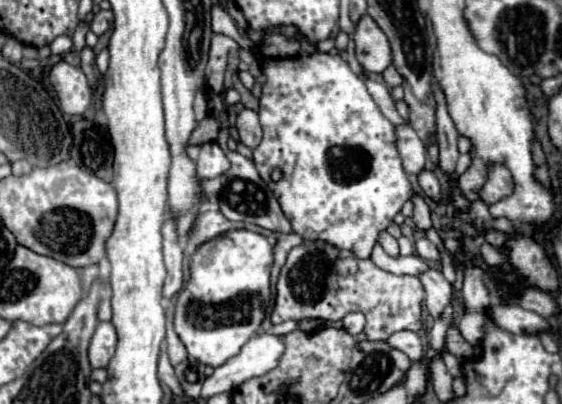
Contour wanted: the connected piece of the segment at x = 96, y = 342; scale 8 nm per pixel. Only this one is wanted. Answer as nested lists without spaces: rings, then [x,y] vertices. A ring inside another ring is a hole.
[[[99,323],[89,345],[89,363],[91,367],[107,367],[117,345],[117,333],[111,323]]]

